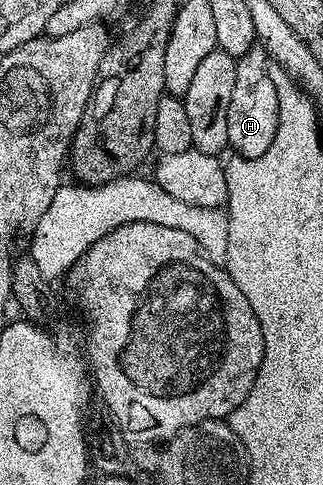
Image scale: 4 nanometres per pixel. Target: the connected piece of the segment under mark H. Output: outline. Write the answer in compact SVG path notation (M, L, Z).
M259 44L248 50L236 60L236 83L232 90L232 103L228 106L228 146L237 156L256 159L256 155L264 155L268 147L272 147L272 139L276 139L276 127L280 123L280 99L276 99L276 87L272 79L268 79L268 71L272 62L265 49Z

